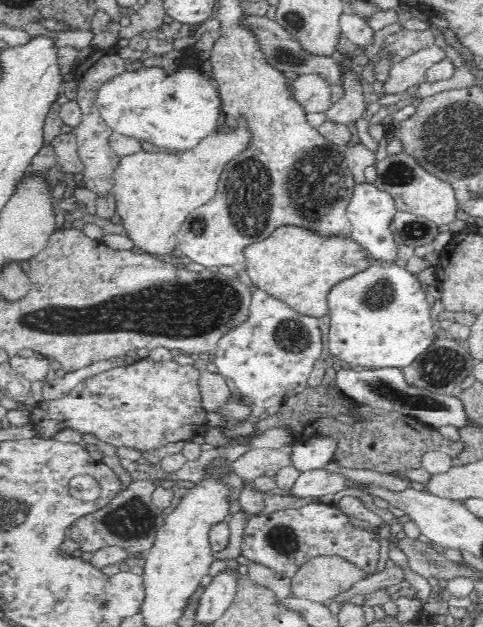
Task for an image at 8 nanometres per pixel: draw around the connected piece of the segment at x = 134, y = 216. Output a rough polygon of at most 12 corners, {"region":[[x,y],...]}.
{"region":[[252,131],[119,157],[116,212],[141,252],[170,256]]}

